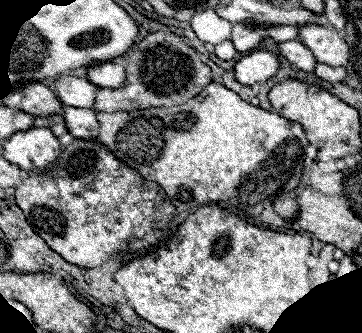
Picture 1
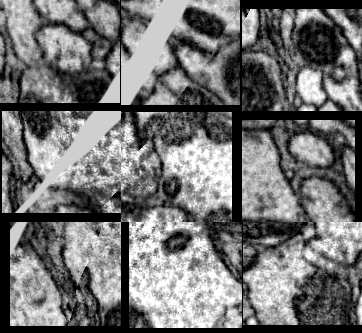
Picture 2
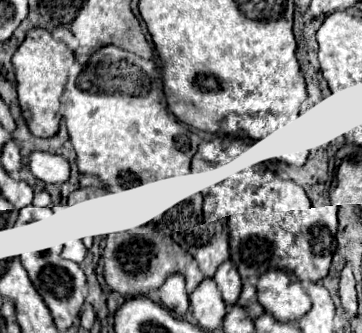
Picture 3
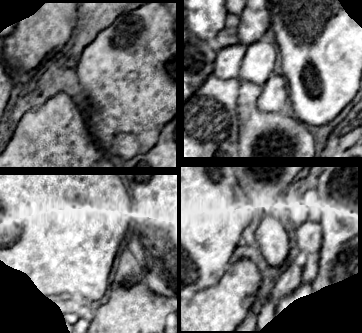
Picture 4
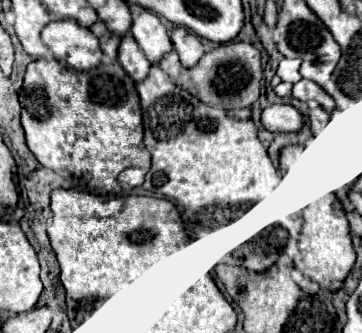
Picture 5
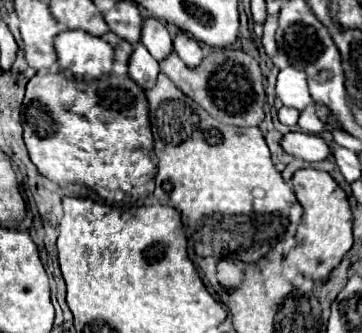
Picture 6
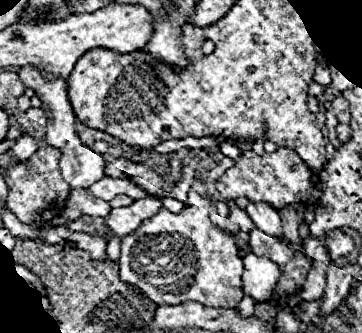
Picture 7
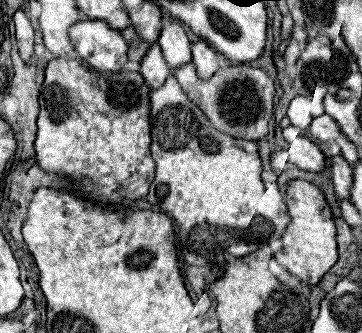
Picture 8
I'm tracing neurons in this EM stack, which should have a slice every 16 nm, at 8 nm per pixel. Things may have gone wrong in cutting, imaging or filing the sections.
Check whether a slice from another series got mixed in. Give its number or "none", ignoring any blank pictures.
7

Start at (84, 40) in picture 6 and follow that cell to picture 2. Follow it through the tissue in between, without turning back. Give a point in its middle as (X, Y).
(69, 52)

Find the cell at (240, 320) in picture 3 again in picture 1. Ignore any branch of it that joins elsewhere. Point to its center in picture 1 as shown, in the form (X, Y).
(39, 100)

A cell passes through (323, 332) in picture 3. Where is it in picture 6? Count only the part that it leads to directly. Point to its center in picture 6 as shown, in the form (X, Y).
(38, 29)

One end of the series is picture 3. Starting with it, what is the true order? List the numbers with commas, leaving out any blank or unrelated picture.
3, 5, 4, 8, 2, 1, 6

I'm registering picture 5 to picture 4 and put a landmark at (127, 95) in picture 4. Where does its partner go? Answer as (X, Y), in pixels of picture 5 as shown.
(95, 147)

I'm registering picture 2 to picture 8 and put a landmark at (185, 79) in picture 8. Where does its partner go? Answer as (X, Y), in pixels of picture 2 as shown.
(176, 85)

